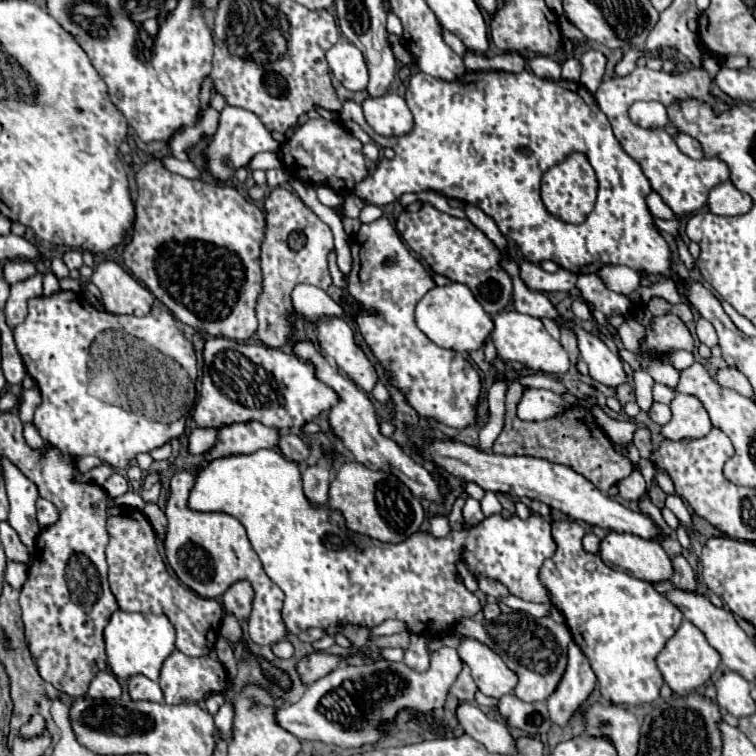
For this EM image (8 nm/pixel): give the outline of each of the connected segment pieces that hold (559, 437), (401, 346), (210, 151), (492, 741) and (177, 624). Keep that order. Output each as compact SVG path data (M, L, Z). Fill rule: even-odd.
M512 383L506 393L506 423L498 439L494 441L492 451L502 455L528 455L528 457L542 457L552 463L568 465L576 473L584 475L592 485L596 485L602 493L606 493L612 485L616 485L620 479L628 477L632 473L632 463L620 455L608 435L602 431L602 427L596 423L590 411L582 407L572 407L552 419L546 421L520 421L516 415L516 405L524 393L524 385ZM594 427L594 429L590 429Z
M386 217L362 225L352 237L352 271L348 273L348 291L360 303L356 317L358 329L390 373L392 383L404 391L410 405L422 415L444 425L464 429L476 423L476 403L480 397L480 377L462 353L432 343L414 321L414 307L434 287L432 275L406 249L396 229Z
M226 105L220 113L220 125L218 125L216 133L212 135L210 143L206 143L206 147L202 151L202 159L204 159L204 165L206 165L208 173L216 181L226 183L228 179L234 177L236 169L248 167L250 159L256 153L260 153L260 151L274 151L276 153L278 149L280 149L280 143L270 135L270 131L262 125L262 121L254 113L250 113L246 109L240 109L240 107Z
M462 703L458 707L458 721L462 723L464 731L482 743L490 753L498 755L516 755L518 749L514 745L514 737L508 733L504 723L498 723L486 717L478 707L470 703Z
M110 507L108 509L108 533L110 541L106 547L108 557L108 581L110 589L122 611L140 611L166 615L176 629L176 649L188 657L202 657L214 649L218 639L222 607L214 599L204 599L192 589L182 585L176 577L166 571L162 555L156 543L156 531L148 517L132 507Z

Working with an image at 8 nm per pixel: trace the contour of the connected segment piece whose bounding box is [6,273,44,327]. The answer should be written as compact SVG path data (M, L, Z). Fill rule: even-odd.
M38 273L32 279L10 285L10 297L6 303L6 321L10 327L24 321L24 317L28 315L28 311L26 311L28 299L42 295L42 279L44 279L44 275Z

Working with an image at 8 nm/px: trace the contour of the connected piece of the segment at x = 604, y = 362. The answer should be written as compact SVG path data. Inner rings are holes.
M576 329L576 339L578 339L580 357L586 361L590 369L590 377L594 381L604 383L608 387L616 387L626 381L626 373L620 357L612 353L598 335L586 329Z

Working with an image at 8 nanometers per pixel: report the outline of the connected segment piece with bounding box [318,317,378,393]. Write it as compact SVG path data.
M326 317L318 323L318 343L338 367L366 393L372 393L378 373L366 353L356 345L354 333L344 319Z

